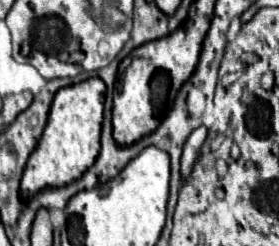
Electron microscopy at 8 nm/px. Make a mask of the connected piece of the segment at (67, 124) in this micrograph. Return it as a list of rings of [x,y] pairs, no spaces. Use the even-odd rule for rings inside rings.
[[[89,78],[79,84],[61,88],[49,110],[49,120],[39,138],[31,158],[25,166],[21,178],[21,190],[29,196],[47,186],[65,186],[83,176],[83,172],[93,166],[99,154],[101,122],[103,122],[103,102],[105,102],[105,82],[101,78]]]

